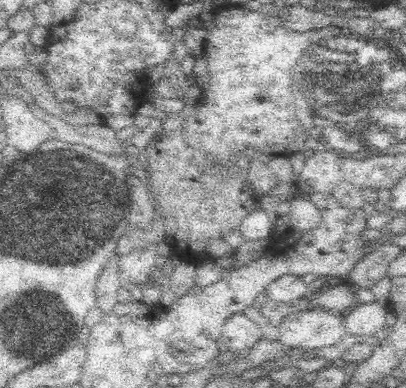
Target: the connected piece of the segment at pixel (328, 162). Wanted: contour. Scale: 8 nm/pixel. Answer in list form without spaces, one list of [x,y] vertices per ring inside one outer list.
[[[317,151],[306,158],[295,180],[295,189],[307,196],[310,193],[328,193],[341,182],[341,158],[331,152]]]

